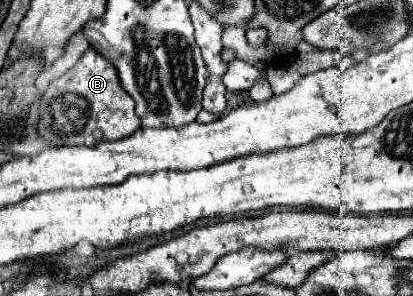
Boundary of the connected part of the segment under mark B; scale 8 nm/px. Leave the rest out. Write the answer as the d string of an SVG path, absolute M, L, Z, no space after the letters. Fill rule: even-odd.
M88 48L88 52L76 62L76 66L70 68L64 76L52 80L48 90L42 94L38 132L42 138L50 140L52 146L96 146L104 140L126 138L136 130L140 130L140 118L134 112L134 100L130 98L130 94L126 94L126 90L122 90L114 64L102 58L94 48Z

